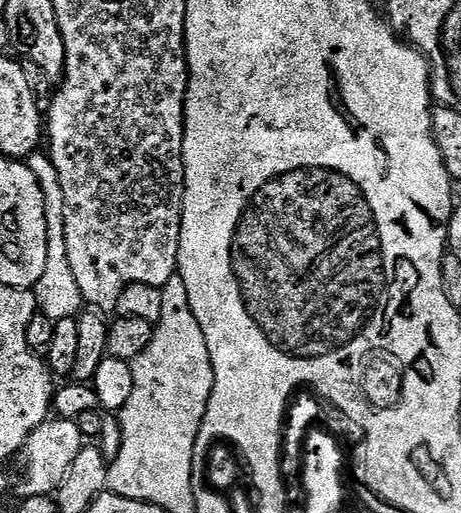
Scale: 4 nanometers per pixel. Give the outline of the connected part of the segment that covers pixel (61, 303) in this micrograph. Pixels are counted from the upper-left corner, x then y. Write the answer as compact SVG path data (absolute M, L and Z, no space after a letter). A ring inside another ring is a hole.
M43 151L33 153L25 162L32 174L39 179L47 211L47 268L43 271L43 279L39 279L35 287L37 312L47 315L47 319L54 322L76 318L82 312L83 302L75 274L71 272L71 263L67 259L67 235L63 232L63 187L59 184L58 171L48 154Z

